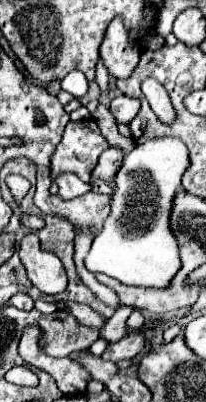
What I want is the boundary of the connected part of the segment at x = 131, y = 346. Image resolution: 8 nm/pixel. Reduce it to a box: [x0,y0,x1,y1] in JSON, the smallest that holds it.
[103,333,145,363]

